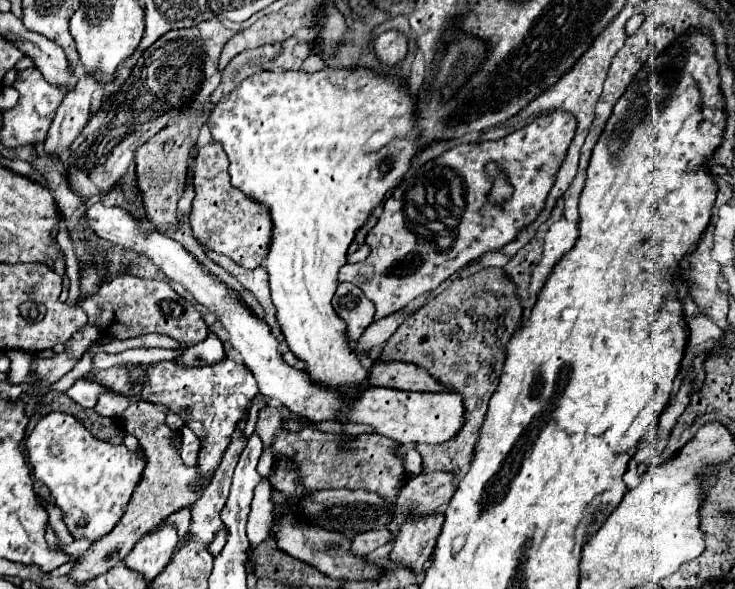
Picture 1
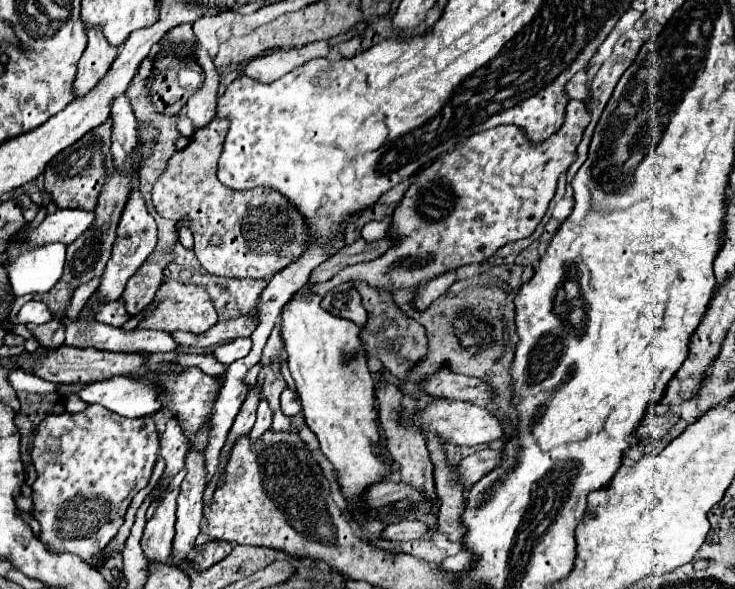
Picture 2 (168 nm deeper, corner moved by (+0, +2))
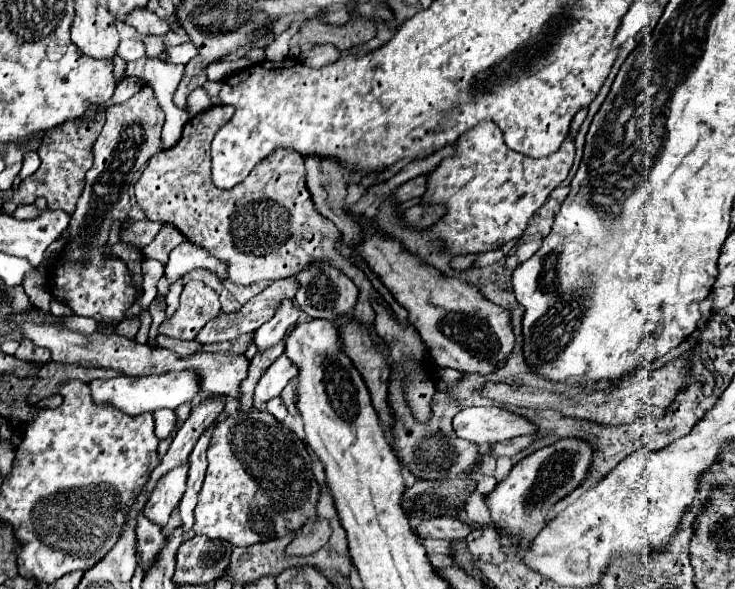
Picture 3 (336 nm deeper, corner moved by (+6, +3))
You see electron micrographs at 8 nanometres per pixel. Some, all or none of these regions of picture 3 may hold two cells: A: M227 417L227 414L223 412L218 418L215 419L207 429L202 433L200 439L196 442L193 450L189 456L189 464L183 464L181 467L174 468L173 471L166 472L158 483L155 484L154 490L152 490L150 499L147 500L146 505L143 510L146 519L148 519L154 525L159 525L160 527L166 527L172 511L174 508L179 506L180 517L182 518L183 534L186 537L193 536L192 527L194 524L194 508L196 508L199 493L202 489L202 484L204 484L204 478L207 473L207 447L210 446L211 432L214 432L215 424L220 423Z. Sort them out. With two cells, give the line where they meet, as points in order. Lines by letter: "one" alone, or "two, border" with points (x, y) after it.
A: two, border (189, 464), (185, 488), (179, 505)

